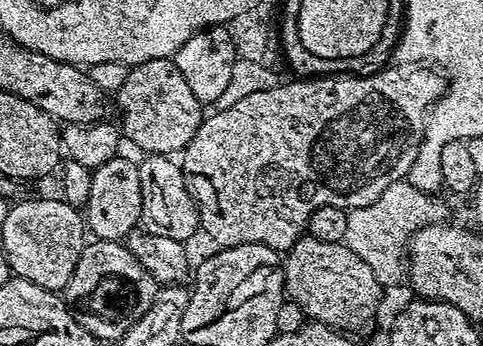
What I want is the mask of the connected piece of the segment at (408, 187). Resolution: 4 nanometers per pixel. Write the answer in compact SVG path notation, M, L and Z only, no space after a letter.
M401 180L390 184L390 188L386 188L386 192L382 192L382 196L378 196L378 200L374 200L374 204L366 204L348 211L346 236L343 243L350 248L350 252L354 252L354 256L358 256L362 260L366 260L366 264L370 264L381 287L396 286L403 278L405 281L410 270L410 243L416 237L416 233L424 226L433 226L436 222L443 222L449 217L447 208L438 199L440 198L419 191L408 180Z

